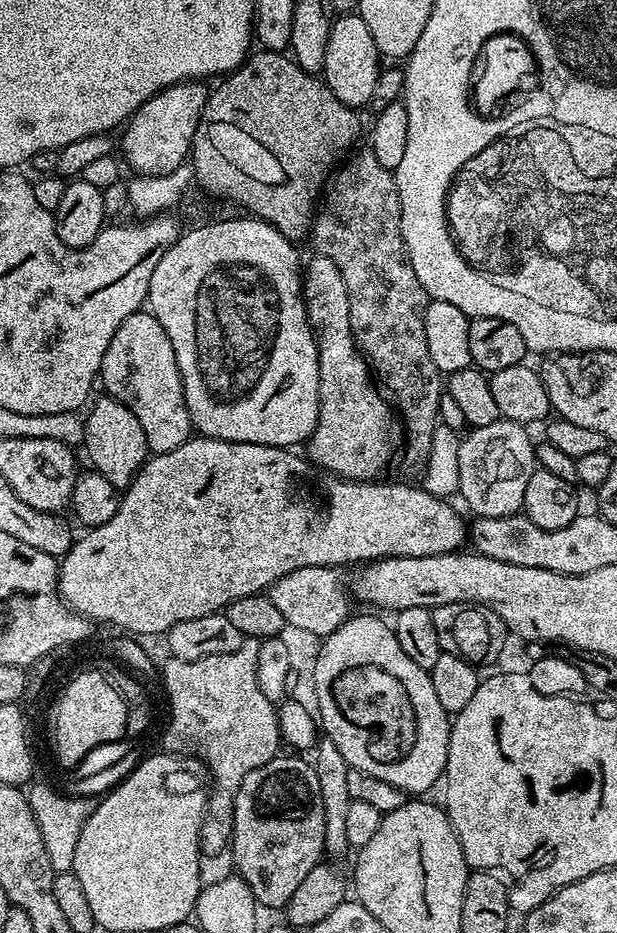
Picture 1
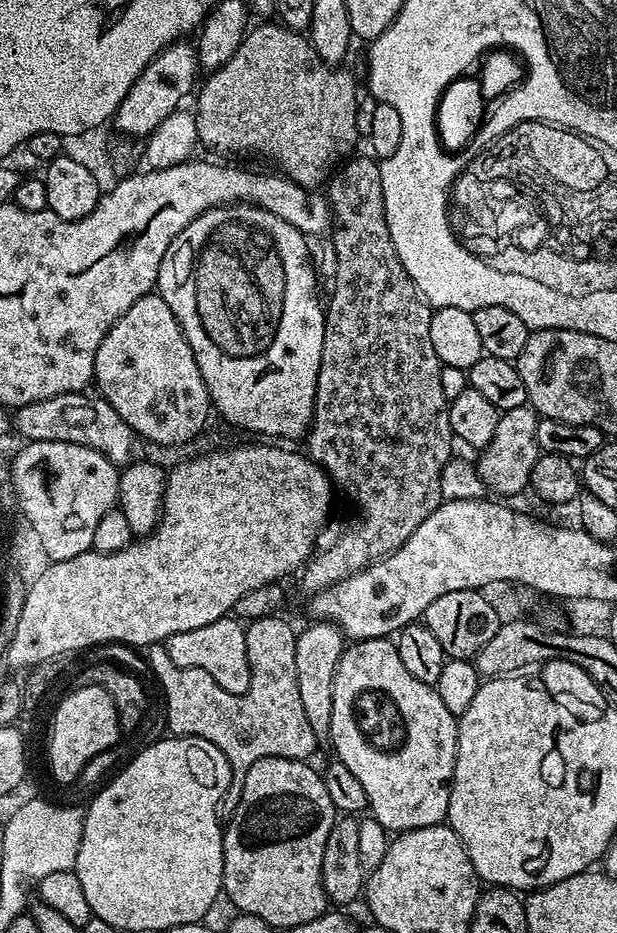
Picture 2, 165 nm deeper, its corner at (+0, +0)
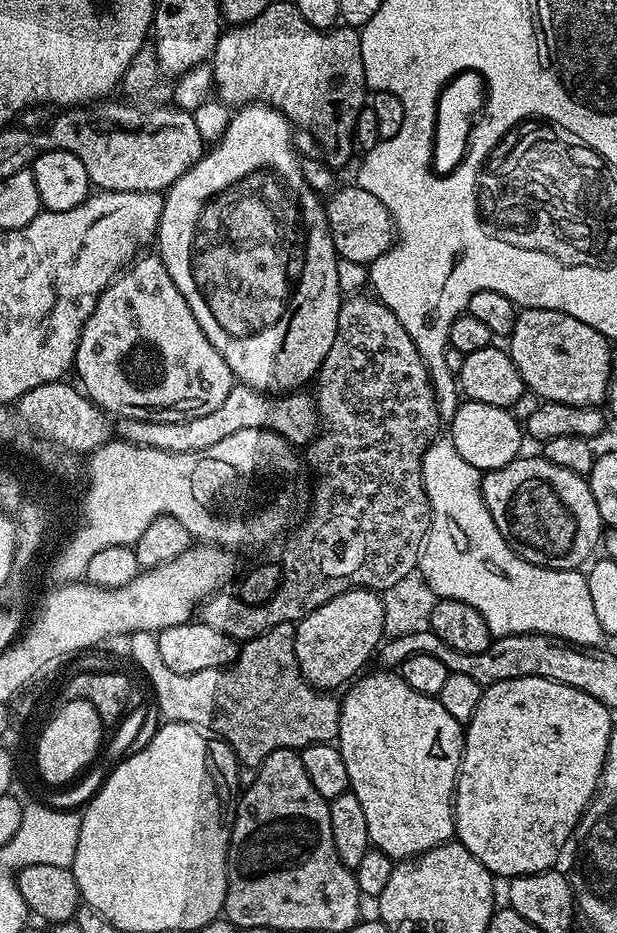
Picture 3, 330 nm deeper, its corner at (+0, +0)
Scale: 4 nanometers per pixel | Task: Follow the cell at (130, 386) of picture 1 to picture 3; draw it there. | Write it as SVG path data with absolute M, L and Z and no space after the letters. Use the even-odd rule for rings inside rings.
M141 255L127 265L108 285L108 289L96 299L96 305L90 318L80 331L80 341L74 365L75 375L80 375L79 387L84 395L94 401L99 408L103 408L105 413L117 412L115 415L120 418L129 416L150 422L182 422L190 418L202 418L202 414L210 414L210 410L216 409L225 400L226 394L230 394L234 383L232 371L230 366L226 366L226 358L222 358L222 354L218 354L218 350L214 350L214 346L210 346L210 338L206 338L206 334L202 334L202 326L198 326L198 318L194 318L190 306L186 306L186 298L182 298L178 286L174 286L174 278L170 278L170 274L159 255L143 256Z

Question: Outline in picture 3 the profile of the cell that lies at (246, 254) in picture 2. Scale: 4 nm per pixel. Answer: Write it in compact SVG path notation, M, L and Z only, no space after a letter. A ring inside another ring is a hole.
M246 104L235 109L236 112L228 120L224 133L216 145L209 147L198 162L178 178L178 182L163 193L164 205L158 233L158 255L166 266L170 278L174 278L174 286L186 298L186 306L198 318L198 326L202 326L202 334L210 338L210 346L226 358L226 366L230 366L233 377L239 383L250 386L259 392L269 394L287 394L305 387L304 383L311 381L320 371L326 354L330 354L330 346L334 346L334 334L338 330L338 314L342 303L340 296L340 268L336 247L328 229L328 219L324 213L321 197L312 189L310 182L302 174L301 157L296 156L296 148L292 145L293 125L276 108L268 104Z

